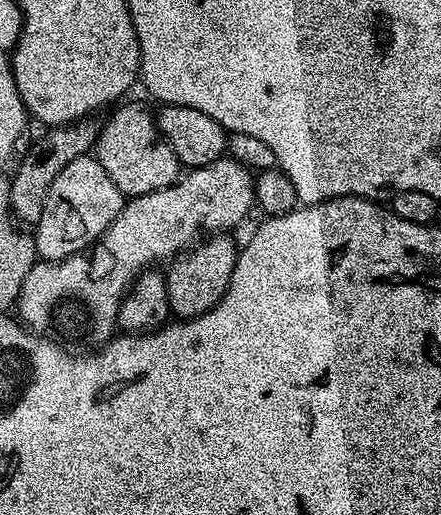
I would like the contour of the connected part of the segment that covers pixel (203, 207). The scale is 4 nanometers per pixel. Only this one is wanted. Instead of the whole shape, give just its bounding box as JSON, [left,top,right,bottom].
[17,155,255,347]

